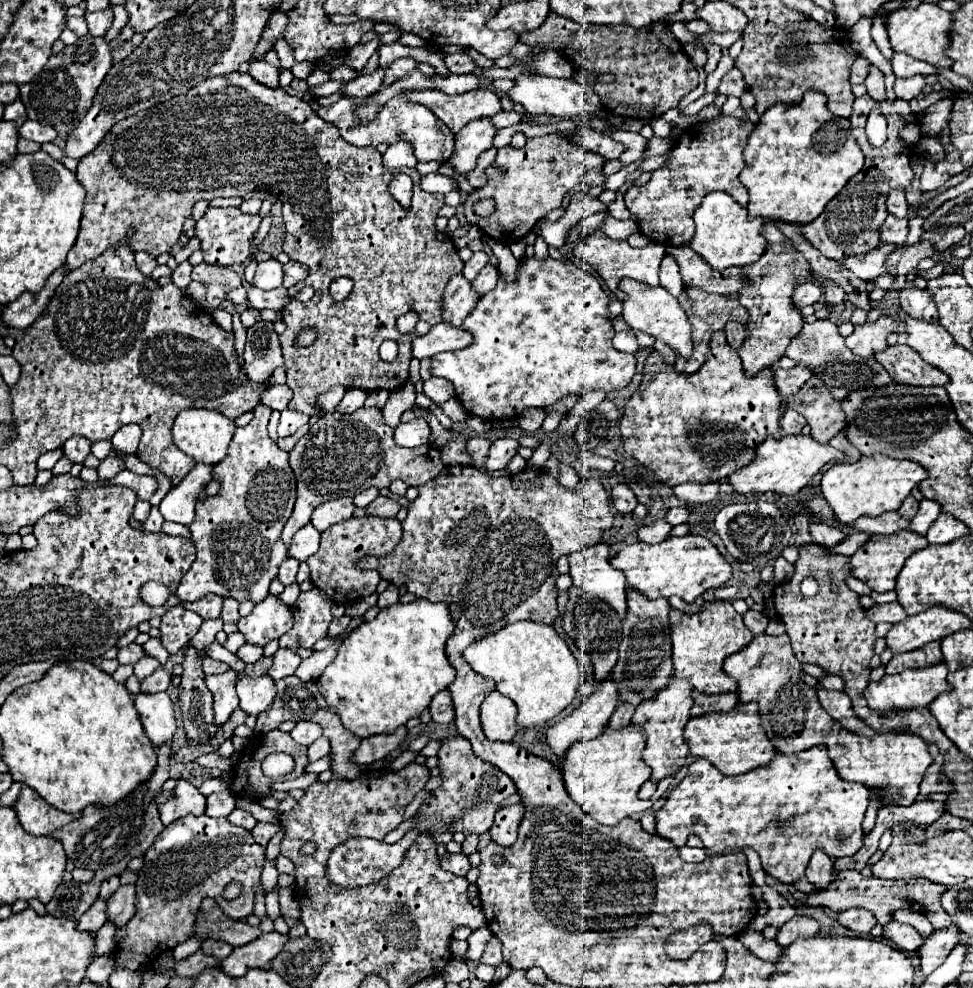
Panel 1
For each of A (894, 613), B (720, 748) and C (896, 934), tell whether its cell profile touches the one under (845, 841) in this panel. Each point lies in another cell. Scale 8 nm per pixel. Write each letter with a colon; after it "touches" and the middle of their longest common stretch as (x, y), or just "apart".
A: apart
B: touches (736, 774)
C: apart

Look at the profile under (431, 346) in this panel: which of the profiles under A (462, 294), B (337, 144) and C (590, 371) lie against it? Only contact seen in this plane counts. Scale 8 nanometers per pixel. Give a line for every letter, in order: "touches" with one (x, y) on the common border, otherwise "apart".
A: touches (450, 324)
B: touches (430, 328)
C: touches (460, 348)

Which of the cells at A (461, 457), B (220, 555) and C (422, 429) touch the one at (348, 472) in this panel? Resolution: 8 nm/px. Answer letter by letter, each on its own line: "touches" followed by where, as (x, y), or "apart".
A: touches (440, 457)
B: touches (294, 502)
C: touches (404, 446)

